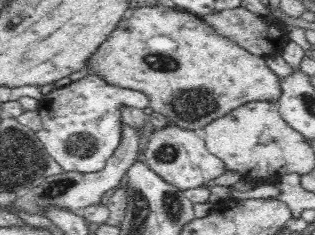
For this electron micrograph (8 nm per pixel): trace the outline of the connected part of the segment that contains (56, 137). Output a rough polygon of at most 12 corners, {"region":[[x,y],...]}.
{"region":[[88,73],[40,100],[38,140],[64,172],[102,171],[140,91]]}

